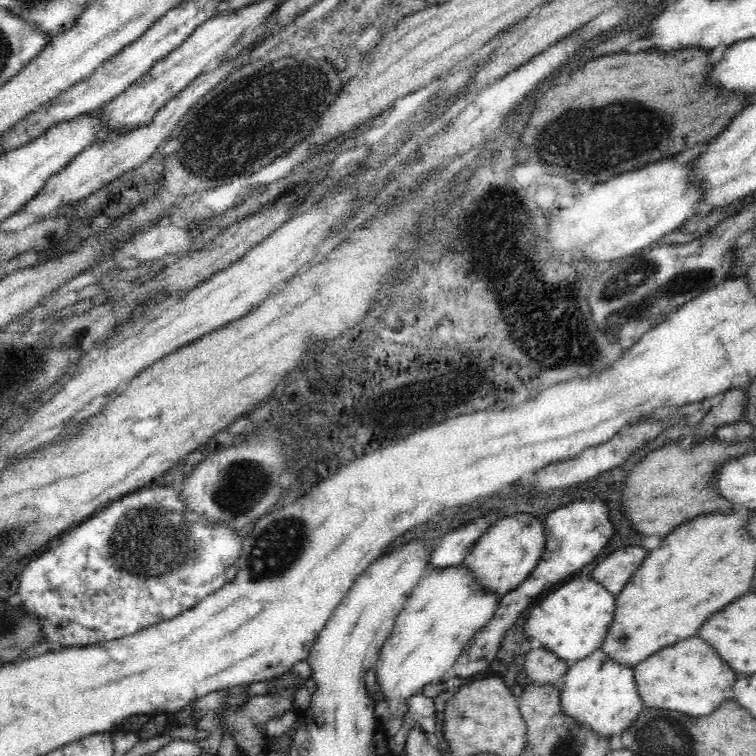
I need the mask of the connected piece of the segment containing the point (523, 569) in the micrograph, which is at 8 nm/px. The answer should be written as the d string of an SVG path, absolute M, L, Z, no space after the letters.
M514 514L502 517L478 538L463 560L463 566L467 566L470 573L474 574L482 589L487 588L490 593L501 594L503 597L527 578L544 552L545 530L541 517Z

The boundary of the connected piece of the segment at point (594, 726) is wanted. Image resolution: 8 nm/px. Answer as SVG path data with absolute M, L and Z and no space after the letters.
M600 649L570 665L560 690L558 697L567 718L608 740L616 734L621 735L645 710L634 683L633 670L630 666L613 662Z

